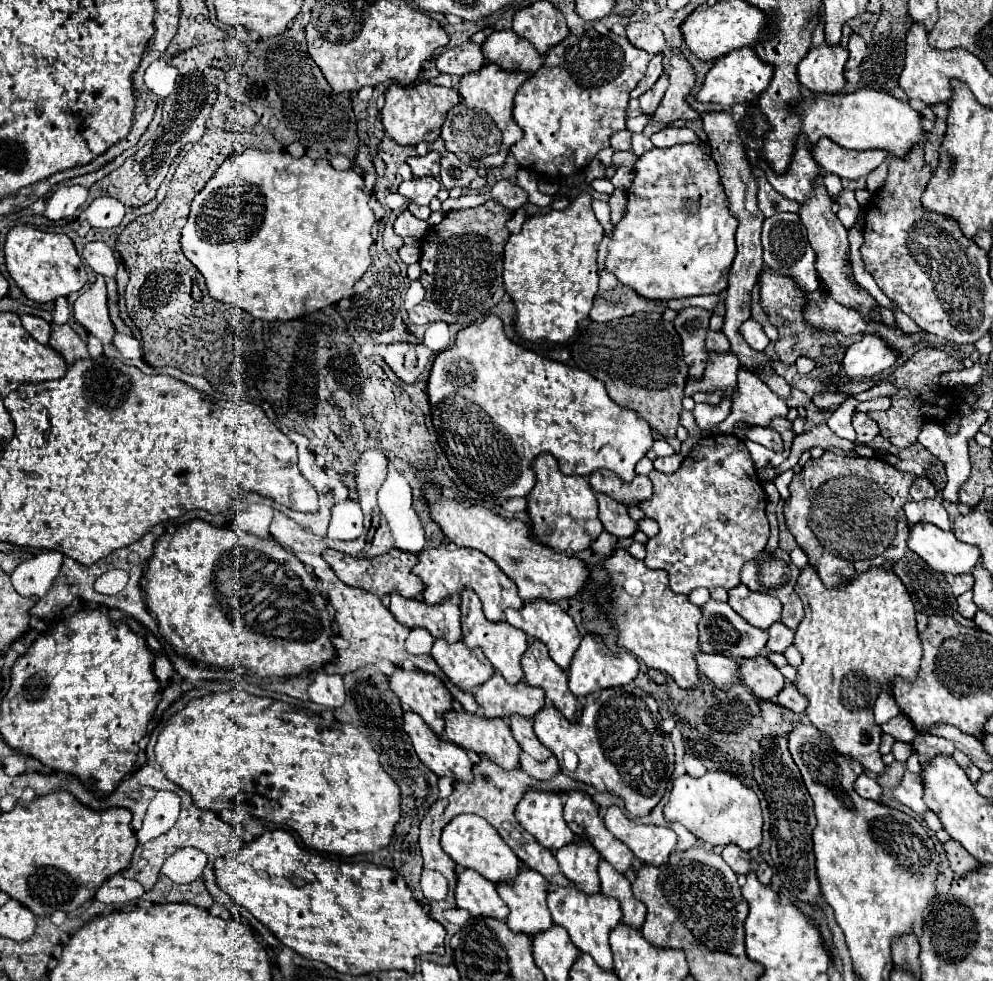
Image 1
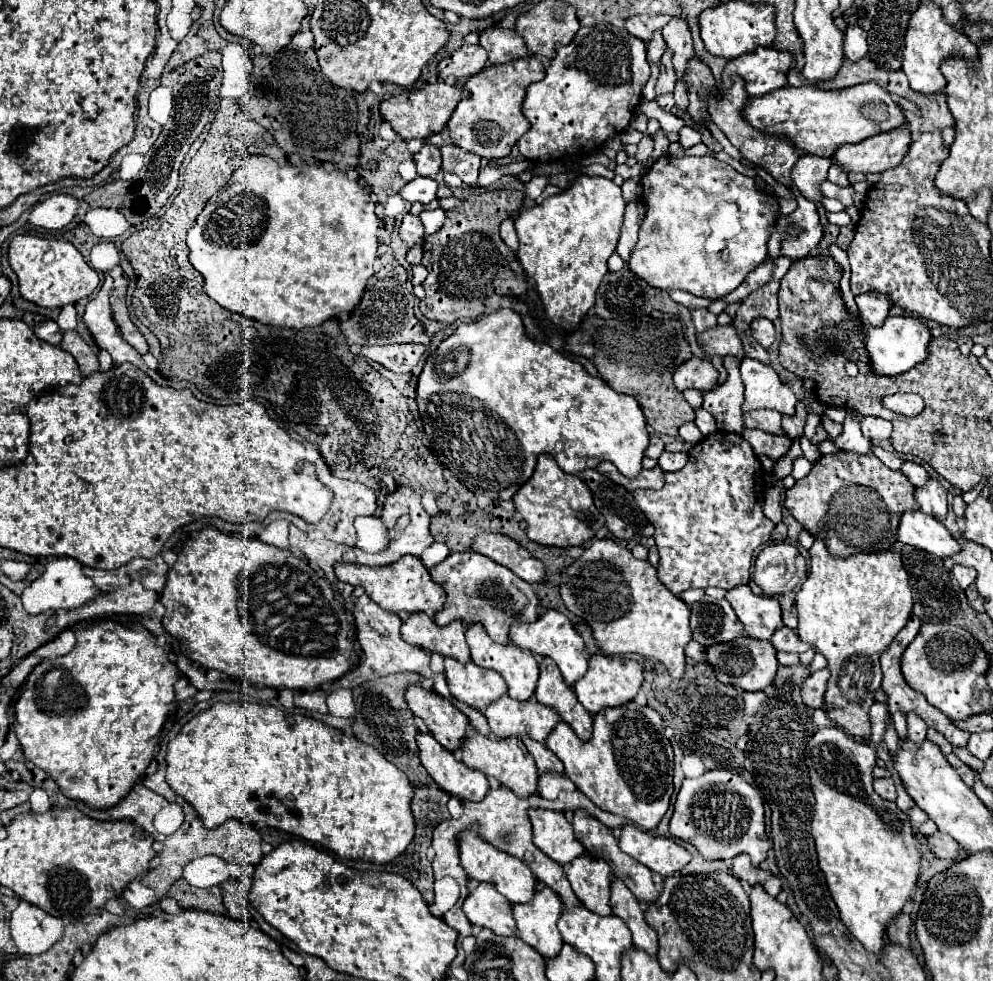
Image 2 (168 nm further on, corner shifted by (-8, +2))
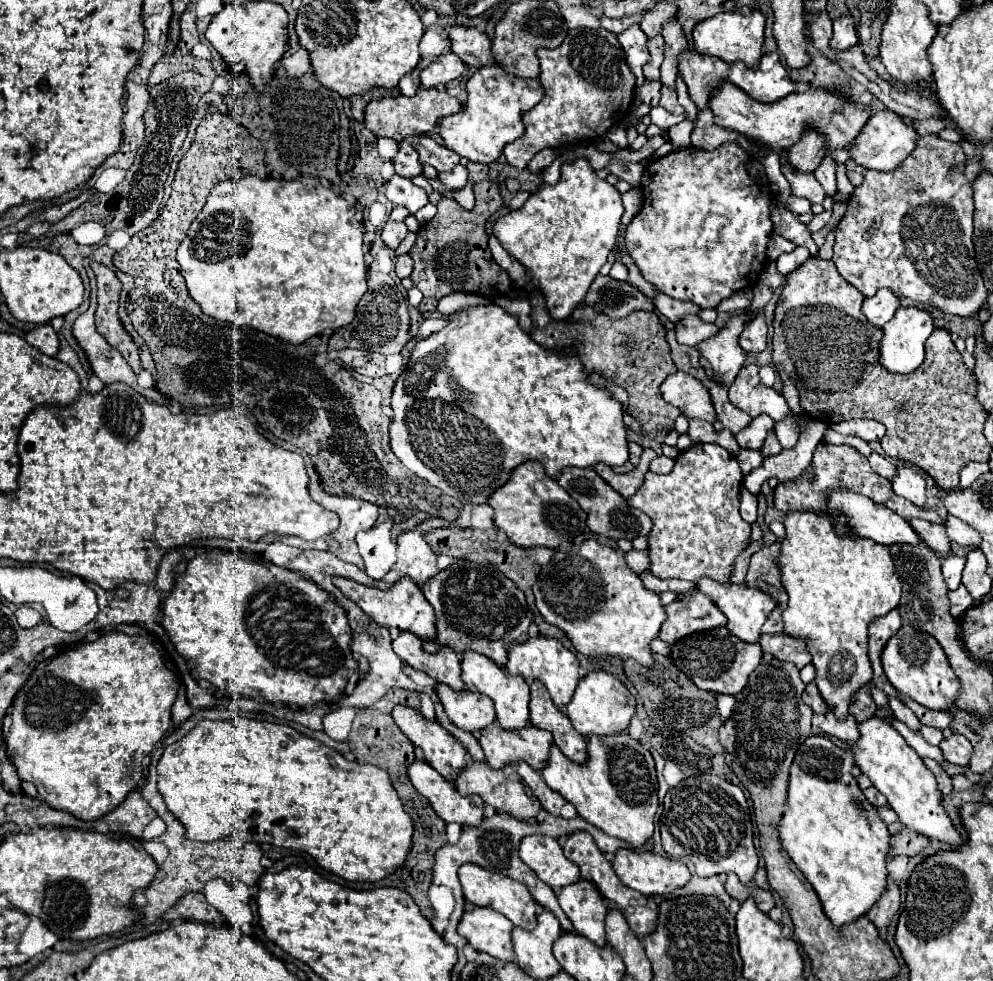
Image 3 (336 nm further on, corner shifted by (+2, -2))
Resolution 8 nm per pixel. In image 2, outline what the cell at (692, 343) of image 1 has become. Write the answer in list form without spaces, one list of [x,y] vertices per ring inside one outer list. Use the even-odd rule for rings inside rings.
[[[696,356],[680,364],[674,374],[674,384],[680,392],[684,392],[686,388],[696,388],[700,392],[706,392],[714,388],[716,380],[718,380],[718,372],[712,366],[712,362],[696,358]]]

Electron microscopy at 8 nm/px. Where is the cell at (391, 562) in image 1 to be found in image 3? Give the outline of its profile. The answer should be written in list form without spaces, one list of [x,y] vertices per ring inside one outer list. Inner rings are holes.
[[[334,578],[334,584],[346,598],[350,598],[376,624],[380,624],[384,628],[398,628],[400,632],[412,632],[420,640],[436,640],[434,610],[428,604],[428,600],[424,600],[422,590],[416,584],[412,584],[412,580],[400,580],[386,592],[382,592],[378,588],[368,588],[368,586],[354,582],[354,580],[344,580],[344,578]]]

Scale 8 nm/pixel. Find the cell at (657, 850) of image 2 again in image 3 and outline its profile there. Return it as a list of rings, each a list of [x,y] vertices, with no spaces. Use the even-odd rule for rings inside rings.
[[[620,850],[614,856],[614,872],[622,880],[624,886],[644,894],[644,896],[666,896],[672,894],[678,888],[684,888],[690,880],[690,872],[684,862],[680,860],[670,860],[664,856],[658,856],[654,852],[636,852],[636,850]]]

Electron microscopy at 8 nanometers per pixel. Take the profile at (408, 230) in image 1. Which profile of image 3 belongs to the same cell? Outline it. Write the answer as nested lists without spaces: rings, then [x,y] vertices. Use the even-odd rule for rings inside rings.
[[[386,222],[382,228],[382,242],[394,250],[406,238],[406,234],[408,234],[408,228],[404,222]]]

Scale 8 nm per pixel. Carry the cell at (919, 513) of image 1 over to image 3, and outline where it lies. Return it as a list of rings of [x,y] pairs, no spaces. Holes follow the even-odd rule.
[[[898,466],[896,476],[892,478],[892,490],[916,506],[924,506],[926,502],[926,482],[908,466]]]

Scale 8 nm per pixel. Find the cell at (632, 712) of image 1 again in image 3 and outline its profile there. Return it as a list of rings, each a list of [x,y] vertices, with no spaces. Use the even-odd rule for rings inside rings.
[[[622,732],[620,736],[592,736],[588,740],[588,762],[586,764],[572,764],[572,760],[564,758],[562,752],[552,746],[548,768],[542,772],[546,784],[560,792],[560,796],[574,804],[576,812],[592,826],[600,828],[604,834],[612,838],[620,838],[628,842],[632,848],[642,848],[654,832],[654,814],[658,808],[658,780],[656,780],[656,768],[654,760],[650,756],[650,750],[646,750],[638,740],[630,738],[628,732]]]

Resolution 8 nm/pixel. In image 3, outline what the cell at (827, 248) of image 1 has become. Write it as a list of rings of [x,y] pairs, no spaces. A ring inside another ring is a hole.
[[[806,128],[802,138],[788,150],[788,162],[800,172],[814,172],[826,154],[826,140],[814,128]]]

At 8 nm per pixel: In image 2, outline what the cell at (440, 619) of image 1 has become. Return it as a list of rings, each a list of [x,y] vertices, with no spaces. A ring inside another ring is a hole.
[[[426,612],[408,614],[408,618],[402,622],[402,638],[406,642],[416,644],[426,652],[454,656],[462,664],[470,660],[470,650],[464,632],[466,628],[462,620],[454,620],[448,626],[438,626]]]

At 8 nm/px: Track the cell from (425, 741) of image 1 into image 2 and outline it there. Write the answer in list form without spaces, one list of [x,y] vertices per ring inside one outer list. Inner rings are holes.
[[[418,732],[416,736],[420,748],[420,762],[434,778],[434,782],[452,796],[462,800],[482,800],[490,790],[488,780],[482,772],[468,768],[464,762],[456,760],[442,744],[436,742],[430,732]]]

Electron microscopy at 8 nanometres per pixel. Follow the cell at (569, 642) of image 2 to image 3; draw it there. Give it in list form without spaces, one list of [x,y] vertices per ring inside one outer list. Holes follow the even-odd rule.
[[[546,636],[528,638],[526,642],[512,646],[512,650],[508,652],[508,664],[504,666],[504,670],[508,672],[508,676],[522,676],[528,684],[534,680],[540,680],[548,688],[548,694],[558,710],[564,710],[566,704],[572,700],[572,694],[580,680],[578,658],[568,648],[564,648],[558,640],[546,638]]]

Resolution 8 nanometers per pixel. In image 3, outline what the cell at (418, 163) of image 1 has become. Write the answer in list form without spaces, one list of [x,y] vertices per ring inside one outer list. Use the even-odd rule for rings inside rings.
[[[398,142],[398,154],[392,158],[396,174],[404,178],[412,178],[422,174],[422,164],[418,162],[418,156],[414,152],[414,146],[410,142]]]

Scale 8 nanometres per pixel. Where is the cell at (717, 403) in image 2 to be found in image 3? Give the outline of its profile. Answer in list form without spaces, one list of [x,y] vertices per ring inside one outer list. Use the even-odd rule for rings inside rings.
[[[754,312],[732,314],[716,336],[712,336],[696,346],[696,350],[712,364],[714,380],[720,380],[722,384],[730,386],[732,380],[736,378],[736,374],[740,372],[740,368],[744,366],[746,352],[740,348],[738,336],[740,336],[744,324],[748,320],[752,320],[754,316],[756,316]]]

